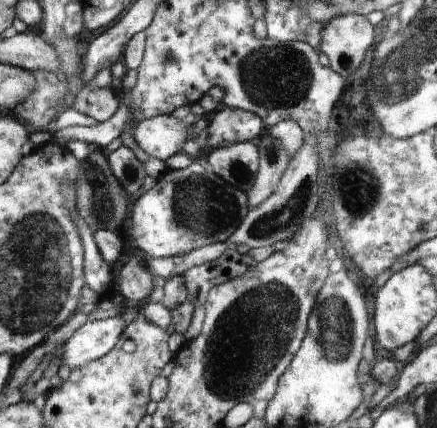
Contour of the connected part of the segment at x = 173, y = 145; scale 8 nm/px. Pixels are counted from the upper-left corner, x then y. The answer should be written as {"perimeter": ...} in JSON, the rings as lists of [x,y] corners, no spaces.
{"perimeter":[[[192,113],[183,119],[174,115],[155,115],[140,120],[133,131],[138,147],[165,161],[168,157],[181,153],[182,147],[190,135],[188,134],[195,117]]]}

